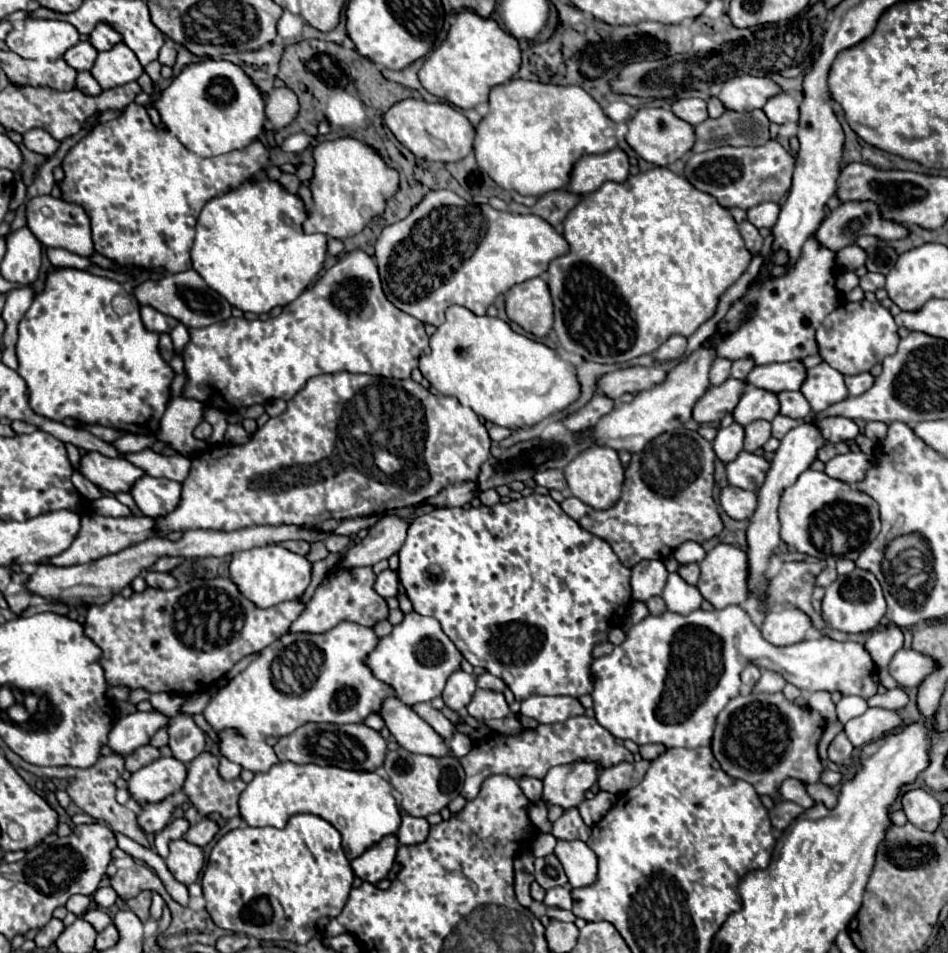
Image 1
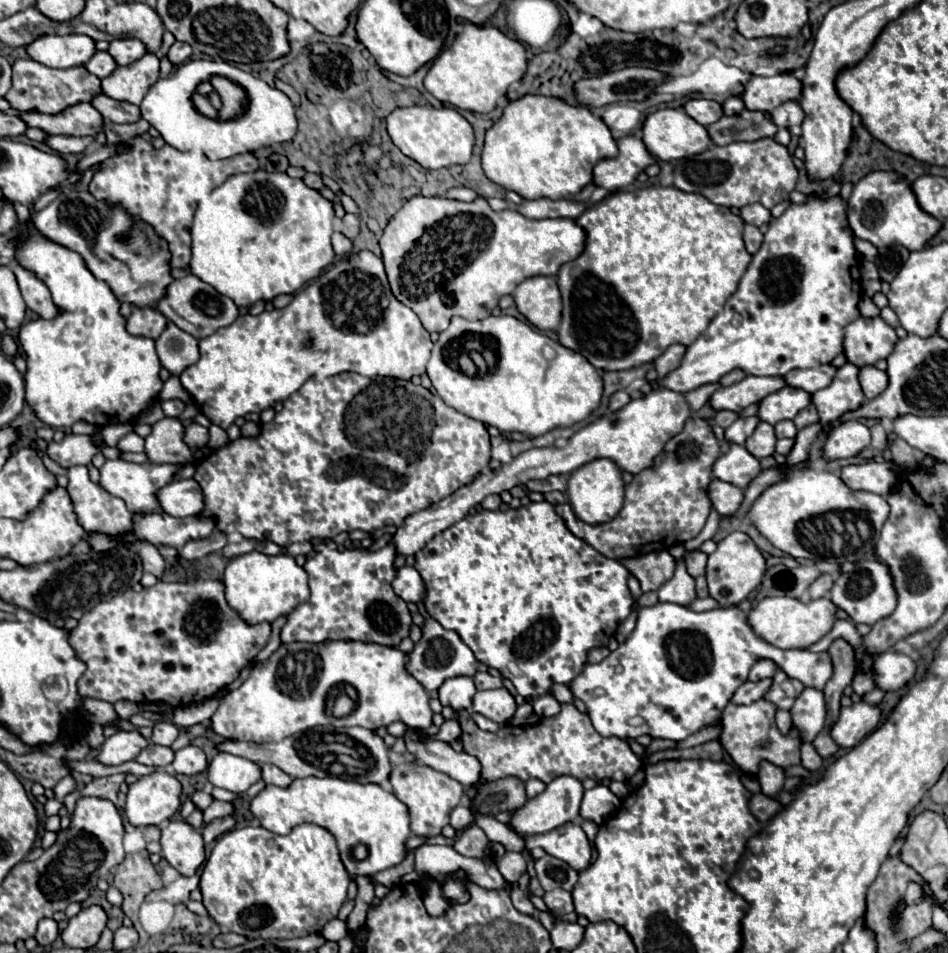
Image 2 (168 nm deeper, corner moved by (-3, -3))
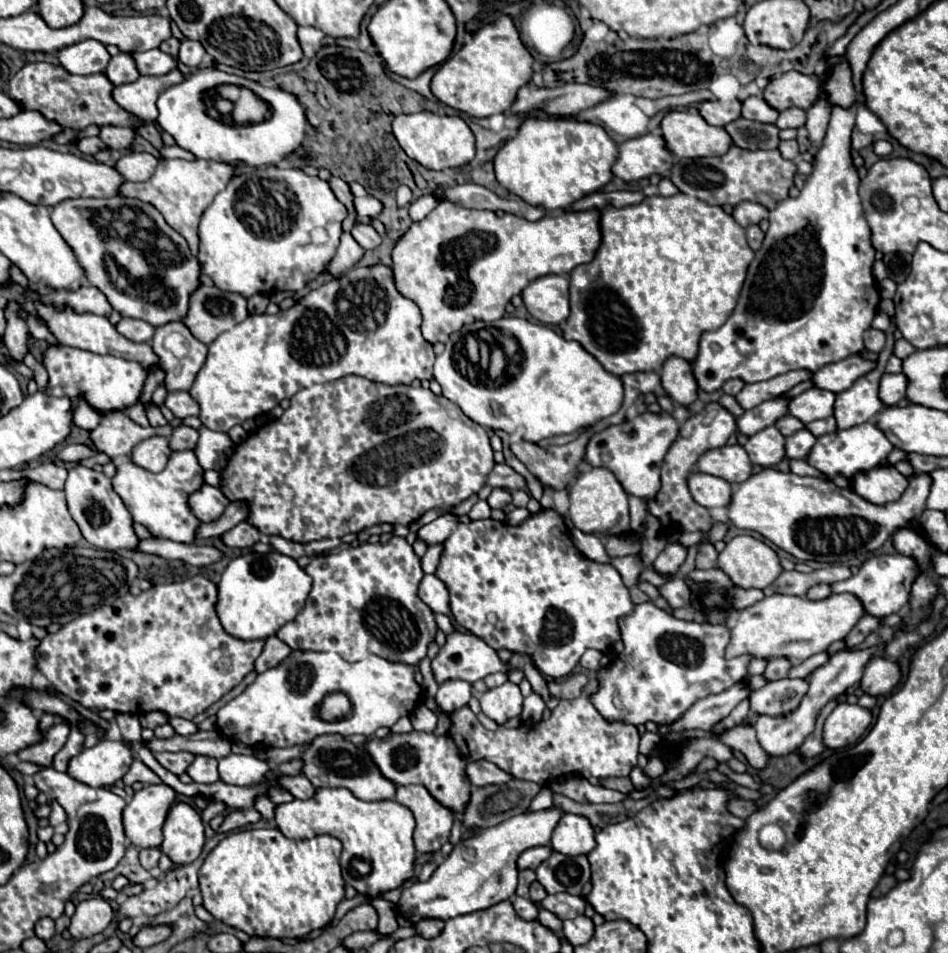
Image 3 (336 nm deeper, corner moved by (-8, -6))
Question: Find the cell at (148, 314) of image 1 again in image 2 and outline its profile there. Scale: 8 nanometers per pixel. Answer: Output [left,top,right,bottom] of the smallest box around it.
[126,306,168,340]

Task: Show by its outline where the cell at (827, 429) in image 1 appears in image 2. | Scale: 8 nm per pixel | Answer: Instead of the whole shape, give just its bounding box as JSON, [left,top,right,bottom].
[822,420,870,462]

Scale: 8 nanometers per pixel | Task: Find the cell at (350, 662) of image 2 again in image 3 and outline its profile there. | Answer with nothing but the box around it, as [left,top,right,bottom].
[217,651,421,749]

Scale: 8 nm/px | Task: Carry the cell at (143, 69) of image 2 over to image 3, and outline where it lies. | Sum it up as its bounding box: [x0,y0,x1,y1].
[113,69,185,123]

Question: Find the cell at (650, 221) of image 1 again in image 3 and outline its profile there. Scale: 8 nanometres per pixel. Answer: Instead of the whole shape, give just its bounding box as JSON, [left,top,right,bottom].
[563,193,753,375]

